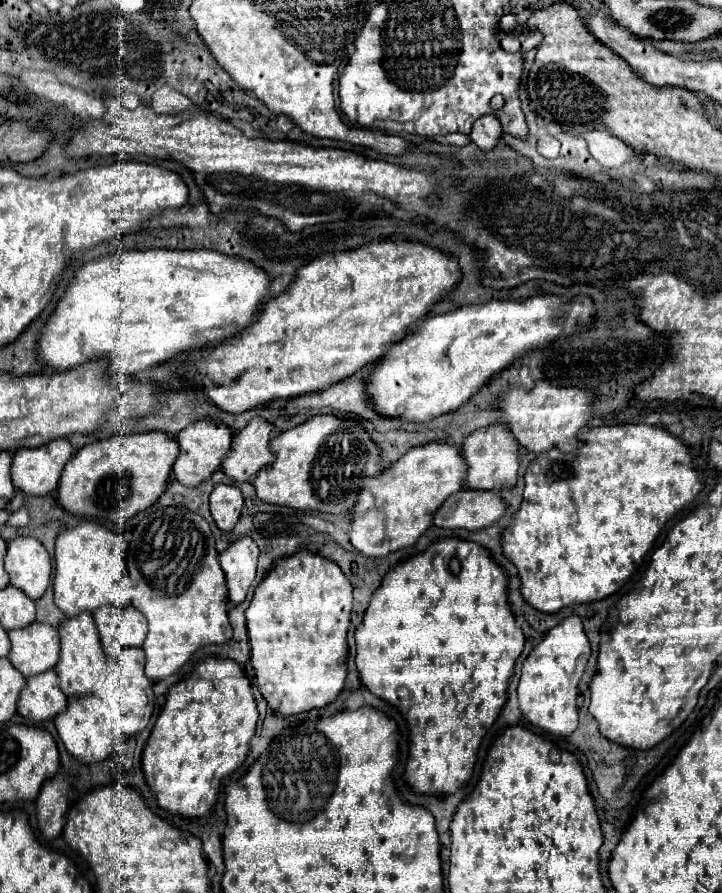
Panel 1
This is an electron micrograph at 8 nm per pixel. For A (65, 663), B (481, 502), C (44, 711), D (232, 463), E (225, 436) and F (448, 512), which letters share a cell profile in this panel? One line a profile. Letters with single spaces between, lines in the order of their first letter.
A
B F
C
D
E

